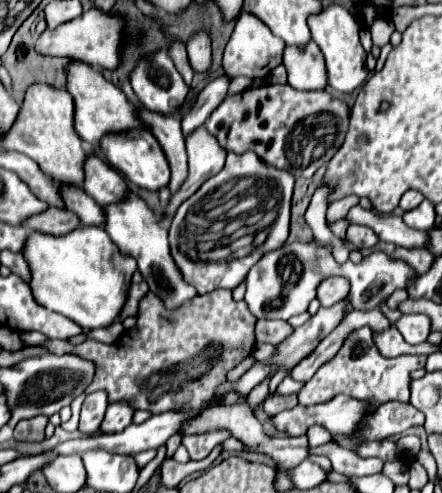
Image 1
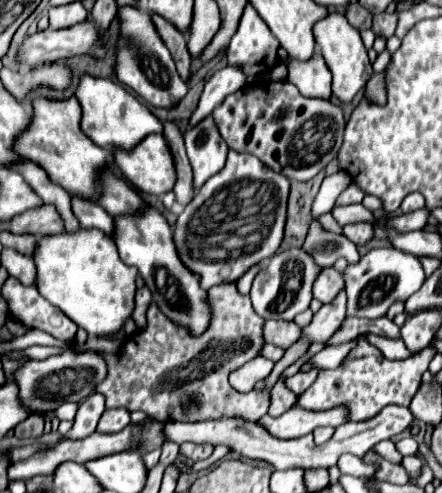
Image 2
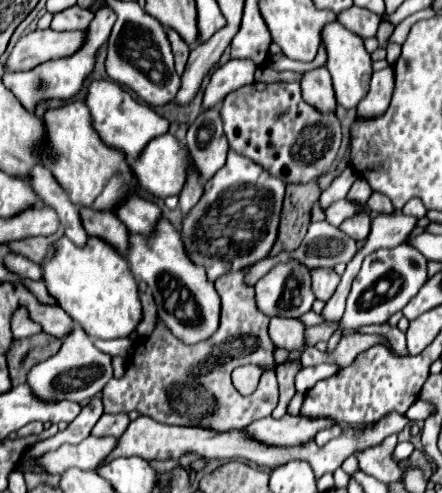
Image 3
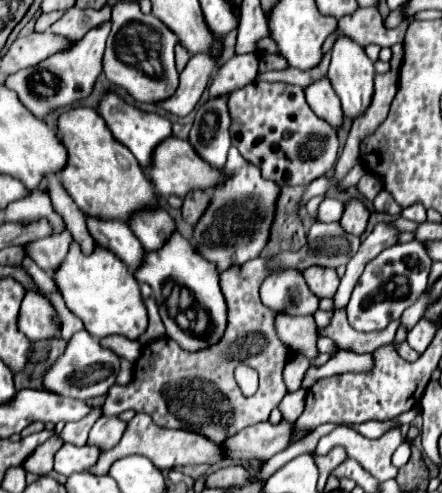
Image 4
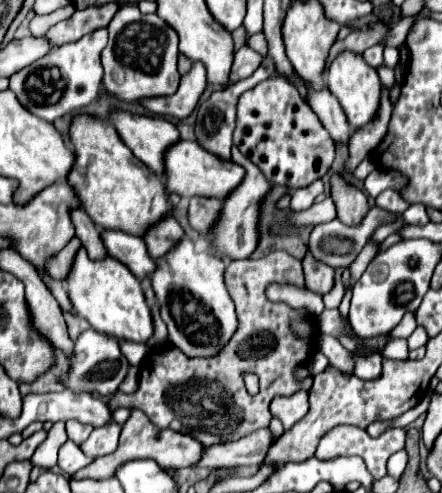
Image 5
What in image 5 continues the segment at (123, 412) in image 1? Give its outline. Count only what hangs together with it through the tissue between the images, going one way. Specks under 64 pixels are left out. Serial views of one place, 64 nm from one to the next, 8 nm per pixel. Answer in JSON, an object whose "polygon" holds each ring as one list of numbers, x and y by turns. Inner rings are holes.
{"polygon":[[112,422,104,428,94,428,90,438,80,446,82,452,90,458,98,458,98,456,106,456,110,452,114,452,118,448,118,436,120,436,122,426]]}

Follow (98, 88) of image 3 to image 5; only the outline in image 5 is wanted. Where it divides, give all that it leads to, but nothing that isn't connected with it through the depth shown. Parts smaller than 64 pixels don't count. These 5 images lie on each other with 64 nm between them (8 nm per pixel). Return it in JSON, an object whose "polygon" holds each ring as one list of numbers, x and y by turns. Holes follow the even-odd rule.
{"polygon":[[114,112,112,120,134,156,152,172,162,174,166,150,180,142,178,128,170,120,158,116,136,116,130,112]]}

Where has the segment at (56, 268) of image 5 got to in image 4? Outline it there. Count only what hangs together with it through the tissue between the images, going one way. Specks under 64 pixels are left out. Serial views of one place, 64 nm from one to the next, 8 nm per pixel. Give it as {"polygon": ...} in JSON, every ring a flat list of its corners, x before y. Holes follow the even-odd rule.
{"polygon":[[62,232,60,236,48,236,48,238,34,240,32,244,26,244,24,250,28,252,30,258,34,258,34,262,42,270,54,274,54,270,64,262,72,242,74,242,72,234,70,232]]}

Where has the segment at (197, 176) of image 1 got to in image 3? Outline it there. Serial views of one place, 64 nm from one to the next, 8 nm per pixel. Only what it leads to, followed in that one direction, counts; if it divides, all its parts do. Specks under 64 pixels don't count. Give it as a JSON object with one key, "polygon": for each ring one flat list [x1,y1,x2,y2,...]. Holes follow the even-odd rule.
{"polygon":[[204,108,198,114,186,134,186,144,192,152,196,170,200,172,200,180,210,180,224,166,228,152,224,120,218,108]]}

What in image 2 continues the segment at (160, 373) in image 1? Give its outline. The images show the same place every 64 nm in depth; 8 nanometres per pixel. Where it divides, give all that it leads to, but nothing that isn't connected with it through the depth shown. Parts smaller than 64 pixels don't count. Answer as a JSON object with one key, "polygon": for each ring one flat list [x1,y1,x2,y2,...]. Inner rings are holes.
{"polygon":[[224,282,208,292,212,296,212,310,214,320,212,328,204,332,204,336,188,336,184,328,176,328,176,324,170,324,170,320,156,308,156,304,148,310,148,326,142,332,136,332,134,336,126,338,124,346,116,356,102,354,108,362,108,376,102,384,98,384,96,392,104,394,106,408,128,408,146,412,148,418,158,422,198,422,198,420,222,420,222,418,242,418,242,420,260,420,260,416,268,414,270,408,270,390,258,390,240,394,234,390,228,382,228,374,236,368,240,368,244,362,250,362,258,356,262,356,264,348,264,318,258,316,252,308,250,296,244,296,238,292,236,282]]}

